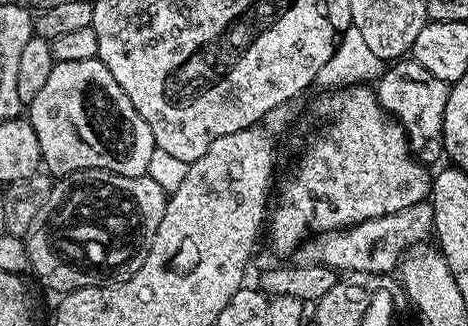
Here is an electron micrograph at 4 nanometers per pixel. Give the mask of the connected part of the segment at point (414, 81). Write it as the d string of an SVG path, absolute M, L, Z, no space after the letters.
M401 58L385 67L378 81L380 105L406 125L415 159L425 166L432 166L436 159L444 156L444 115L449 87L445 80L434 78L426 66L411 58Z

